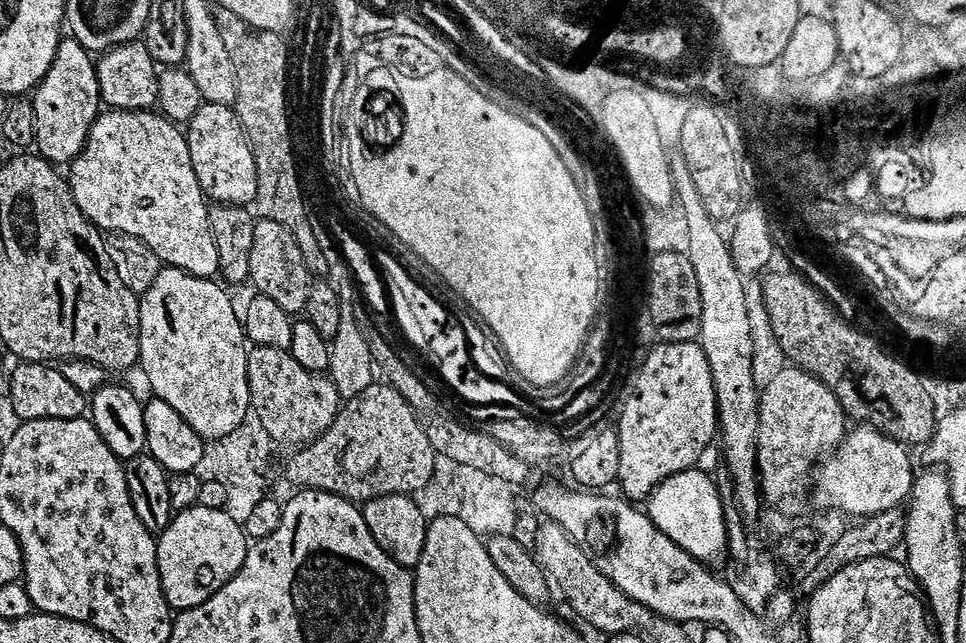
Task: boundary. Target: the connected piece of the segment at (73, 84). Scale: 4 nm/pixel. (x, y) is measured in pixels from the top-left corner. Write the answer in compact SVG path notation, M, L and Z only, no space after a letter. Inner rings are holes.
M75 38L61 39L50 70L44 75L44 79L35 85L36 96L31 97L36 111L38 149L40 148L41 154L45 156L45 161L53 160L54 163L64 166L71 165L84 151L84 145L88 143L88 131L98 115L96 100L98 104L101 99L94 56L84 48L87 47Z

